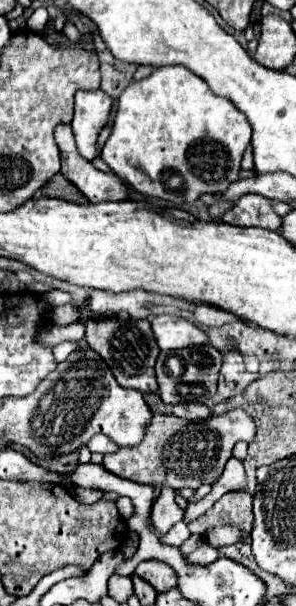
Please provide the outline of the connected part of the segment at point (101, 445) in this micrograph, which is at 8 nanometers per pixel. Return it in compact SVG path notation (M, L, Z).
M98 434L98 436L92 436L90 442L86 444L90 452L100 452L100 454L106 454L106 452L116 452L118 446L104 434Z

